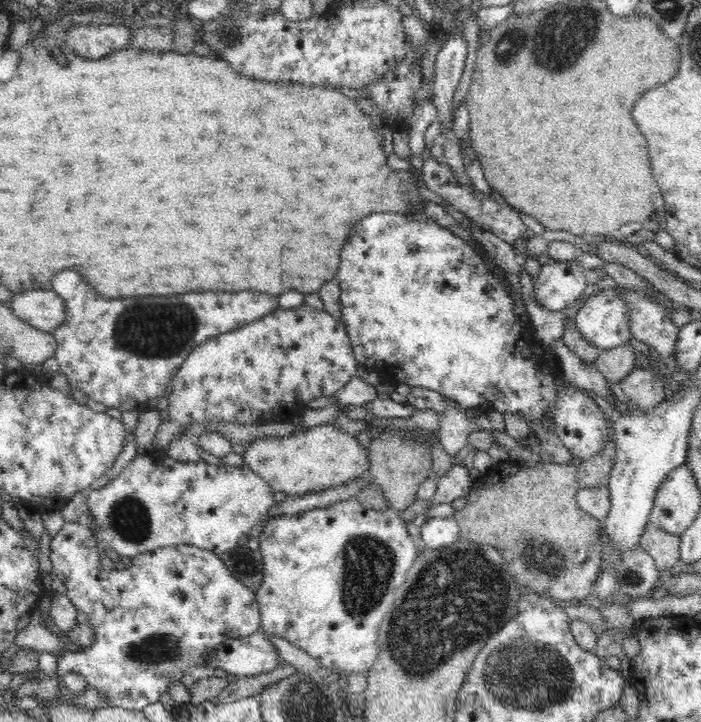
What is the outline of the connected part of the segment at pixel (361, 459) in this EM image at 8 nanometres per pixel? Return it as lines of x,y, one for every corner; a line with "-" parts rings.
331,424
313,426
297,435
281,437
263,437
256,442
250,442
246,447
239,449
243,457
244,464
270,485
274,492
284,492
288,496
312,493
320,490
327,490
336,485
352,481
358,476
362,476
369,470
371,461
369,453
358,441
355,435
335,427

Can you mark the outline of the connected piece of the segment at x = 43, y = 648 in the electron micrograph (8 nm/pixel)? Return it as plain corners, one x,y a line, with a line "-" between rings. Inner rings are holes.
32,621
24,629
17,632
15,638
18,648
31,648
40,653
65,650
66,645
55,634
55,630
49,630
45,626

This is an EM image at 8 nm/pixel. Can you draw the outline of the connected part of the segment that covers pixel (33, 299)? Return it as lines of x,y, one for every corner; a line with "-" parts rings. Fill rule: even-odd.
30,290
14,293
8,304
10,312
42,332
52,333
66,322
66,306
53,290

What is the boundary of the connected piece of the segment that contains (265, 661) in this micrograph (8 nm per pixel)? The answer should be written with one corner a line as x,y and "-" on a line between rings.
261,631
245,638
226,640
208,656
206,666
222,668
236,676
256,676
272,672
281,662
274,643

